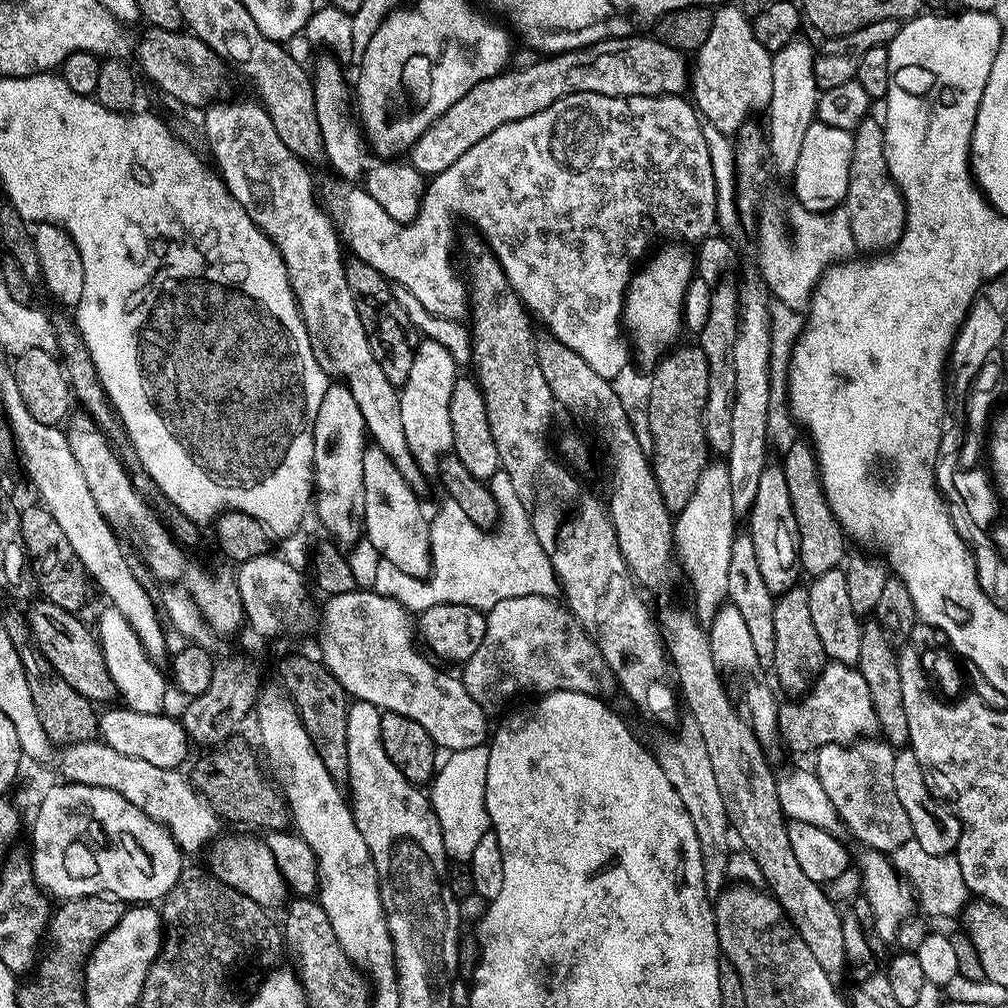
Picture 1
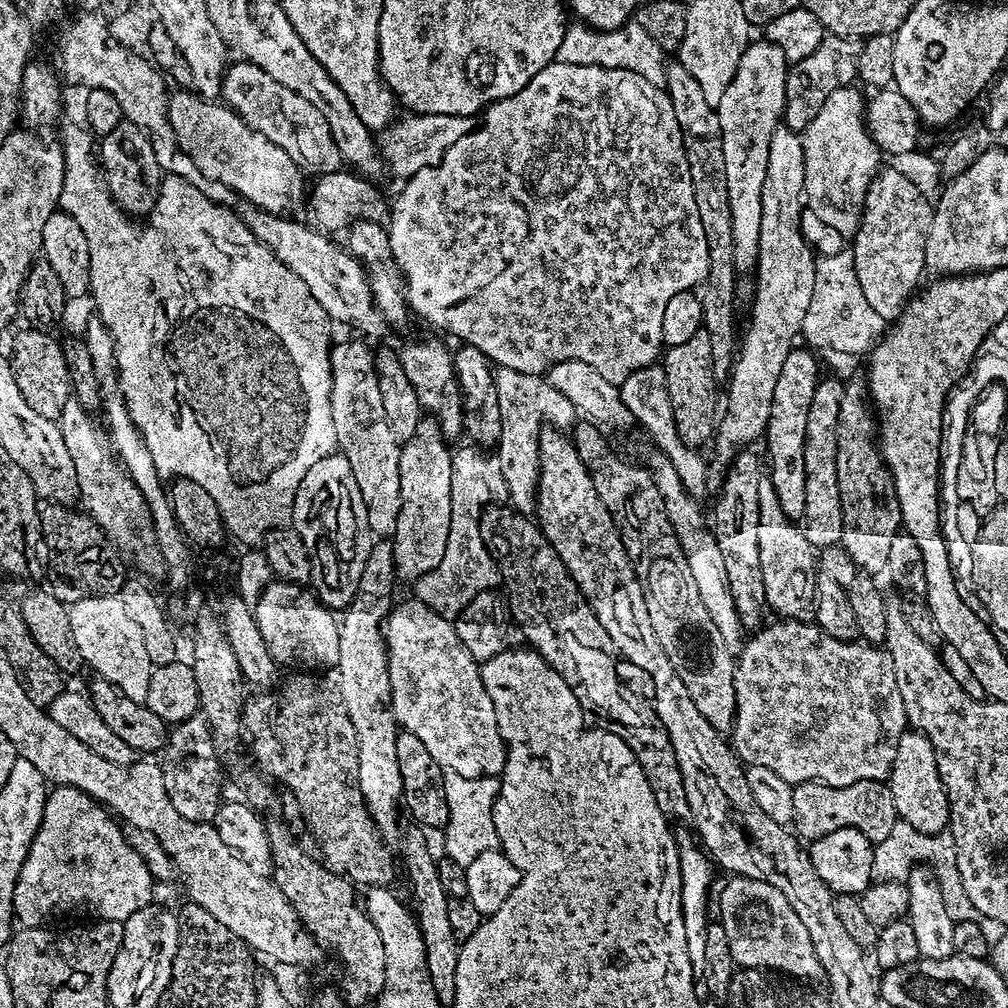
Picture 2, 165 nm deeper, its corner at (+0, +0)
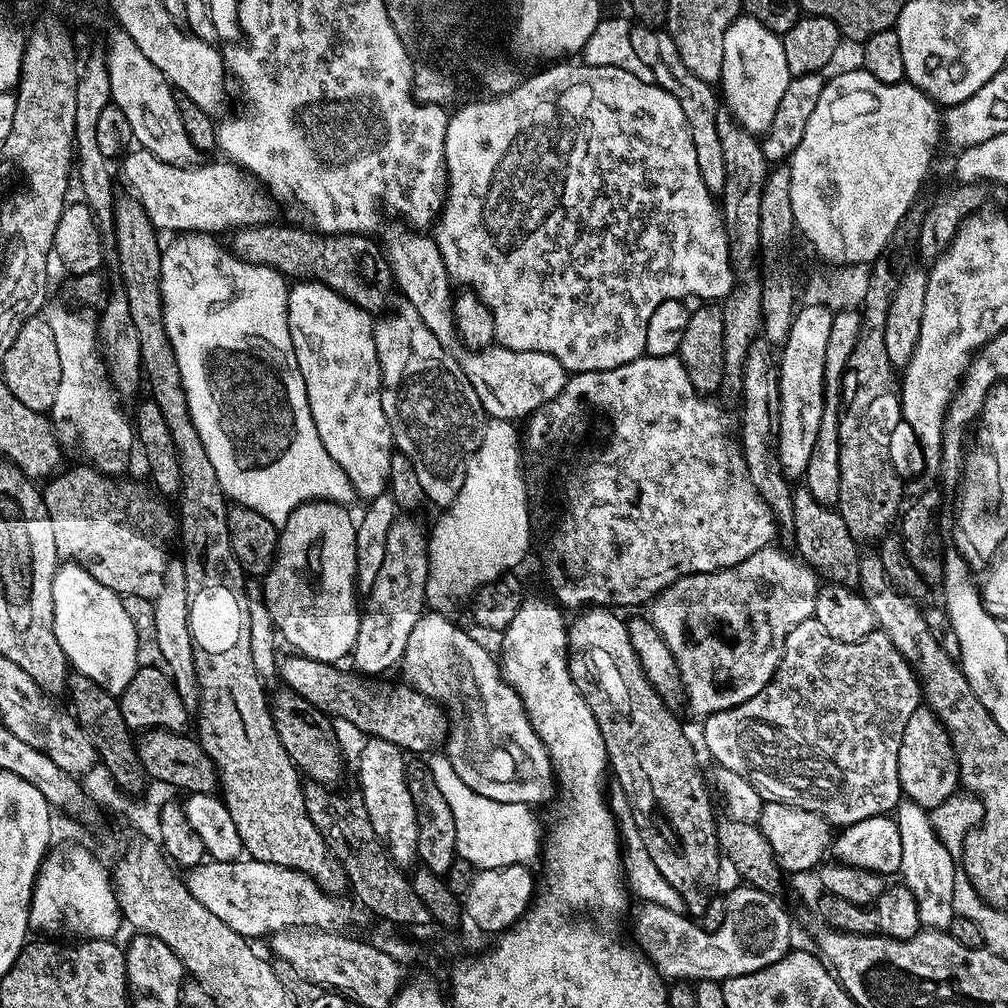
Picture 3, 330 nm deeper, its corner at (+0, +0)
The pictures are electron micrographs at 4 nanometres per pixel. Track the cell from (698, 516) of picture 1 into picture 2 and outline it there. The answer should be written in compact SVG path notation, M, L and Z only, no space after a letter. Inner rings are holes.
M777 126L774 134L770 134L770 158L766 162L766 182L762 182L762 230L758 230L758 258L754 275L756 275L756 297L752 300L752 317L748 320L748 330L743 331L742 339L738 344L738 359L733 363L732 371L726 381L728 387L728 401L723 401L722 415L719 417L714 433L714 445L716 444L716 453L710 456L710 467L708 469L707 487L712 490L719 489L720 481L733 458L739 452L745 451L755 440L759 441L764 435L766 426L770 422L770 402L774 402L774 386L778 383L778 374L782 374L782 362L786 362L786 354L790 354L798 337L801 335L801 326L806 315L806 310L810 307L810 298L814 295L814 276L817 257L812 254L812 248L804 241L804 232L800 229L800 208L802 212L802 201L804 200L804 142L797 133L791 132L789 128Z

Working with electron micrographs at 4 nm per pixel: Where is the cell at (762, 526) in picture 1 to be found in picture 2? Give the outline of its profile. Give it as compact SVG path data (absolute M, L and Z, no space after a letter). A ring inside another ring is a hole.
M804 346L793 347L792 352L786 354L786 362L782 362L782 374L778 374L778 383L774 386L774 402L770 402L770 422L762 437L763 443L768 443L766 475L772 479L774 494L778 494L782 510L797 522L803 521L806 510L806 414L818 383L816 360L811 355L813 353Z

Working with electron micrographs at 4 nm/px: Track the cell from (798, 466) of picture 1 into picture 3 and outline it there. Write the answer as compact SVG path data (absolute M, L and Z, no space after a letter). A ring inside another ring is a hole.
M855 308L842 309L833 315L830 322L830 338L826 341L826 370L824 371L824 409L822 426L818 426L818 442L814 442L814 454L810 454L810 466L806 466L803 483L810 494L822 504L836 506L839 502L839 448L838 424L843 390L843 376L847 362L859 340L861 313Z

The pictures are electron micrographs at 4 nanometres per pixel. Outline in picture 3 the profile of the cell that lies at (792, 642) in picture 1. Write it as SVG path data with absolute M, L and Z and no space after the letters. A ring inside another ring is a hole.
M763 338L753 339L744 363L744 410L738 414L738 448L742 453L742 467L754 490L768 503L776 523L791 526L794 522L793 481L782 470L776 447L780 444L780 374L778 356Z

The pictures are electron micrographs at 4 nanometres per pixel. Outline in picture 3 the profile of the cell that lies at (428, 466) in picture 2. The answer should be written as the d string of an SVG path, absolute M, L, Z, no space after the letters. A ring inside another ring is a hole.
M410 516L397 518L394 526L390 528L386 540L387 558L382 560L380 573L375 578L374 586L367 593L364 609L359 624L358 638L353 648L352 662L364 674L380 674L403 661L406 645L409 642L410 633L417 625L426 608L425 585L428 576L428 553L426 530Z

